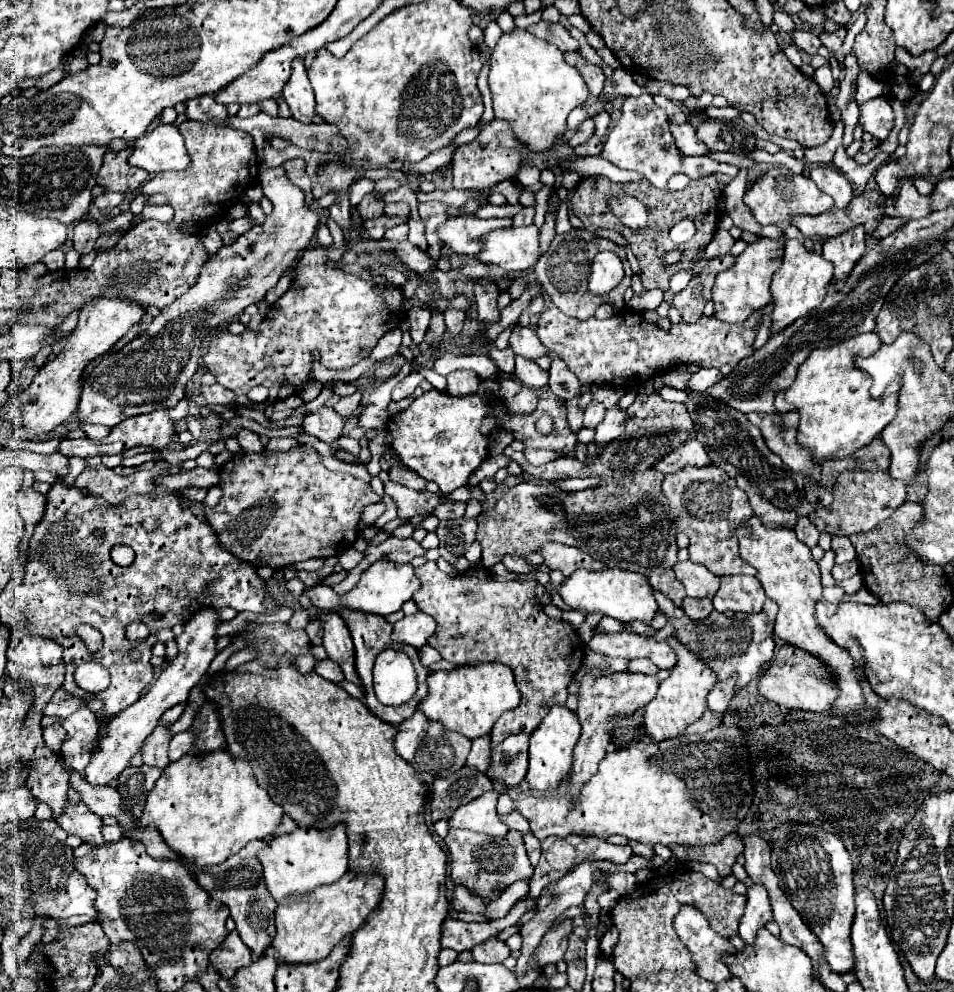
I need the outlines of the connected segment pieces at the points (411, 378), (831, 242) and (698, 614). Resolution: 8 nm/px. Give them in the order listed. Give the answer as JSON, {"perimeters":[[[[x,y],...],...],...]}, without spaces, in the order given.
{"perimeters":[[[[419,370],[409,372],[409,374],[407,374],[407,376],[393,388],[393,392],[391,392],[391,400],[393,400],[393,402],[399,402],[403,396],[413,394],[413,390],[415,390],[423,380],[425,380],[425,376],[423,376]]],[[[855,226],[853,230],[847,230],[847,234],[839,234],[839,238],[827,238],[823,244],[823,258],[835,266],[837,282],[845,280],[845,276],[853,270],[863,252],[865,252],[863,226]]],[[[687,596],[683,600],[683,610],[685,610],[685,614],[689,614],[689,618],[701,620],[713,612],[713,604],[709,598],[689,598]]]]}

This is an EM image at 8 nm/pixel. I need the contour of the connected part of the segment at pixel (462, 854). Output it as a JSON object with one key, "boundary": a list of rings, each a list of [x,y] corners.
{"boundary":[[[449,830],[445,844],[451,854],[451,880],[455,884],[467,886],[479,896],[497,898],[499,892],[495,892],[495,886],[513,884],[533,876],[533,868],[523,844],[523,834],[517,830],[509,830],[505,838],[491,838],[469,830]]]}

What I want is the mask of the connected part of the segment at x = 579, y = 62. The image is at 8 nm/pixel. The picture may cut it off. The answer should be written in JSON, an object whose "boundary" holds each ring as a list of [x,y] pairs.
{"boundary":[[[569,52],[569,54],[565,54],[565,60],[581,72],[583,80],[585,80],[587,86],[589,86],[589,92],[591,92],[593,96],[599,96],[601,90],[603,90],[603,84],[605,84],[605,74],[603,74],[603,70],[601,70],[599,66],[595,66],[593,62],[585,60],[579,52]]]}

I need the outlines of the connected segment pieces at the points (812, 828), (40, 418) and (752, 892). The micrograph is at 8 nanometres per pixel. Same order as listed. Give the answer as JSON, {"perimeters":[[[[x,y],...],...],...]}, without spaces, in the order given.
{"perimeters":[[[[783,824],[771,832],[771,868],[779,878],[779,888],[787,894],[793,908],[821,940],[833,972],[853,968],[851,924],[853,904],[853,866],[843,842],[815,824]]],[[[97,298],[89,306],[85,306],[85,310],[81,310],[79,324],[71,332],[71,336],[67,336],[63,350],[57,354],[57,358],[53,362],[47,362],[39,370],[39,374],[35,376],[31,386],[21,394],[19,408],[21,408],[23,416],[21,416],[19,424],[25,428],[25,436],[23,436],[25,440],[35,440],[41,434],[49,434],[55,426],[63,424],[77,410],[77,402],[79,402],[79,394],[81,394],[79,376],[81,376],[83,368],[93,358],[111,350],[111,346],[119,338],[123,338],[127,334],[127,330],[141,320],[143,314],[145,314],[145,310],[133,302],[105,300],[105,298]]],[[[753,884],[747,890],[747,908],[739,922],[739,936],[753,944],[753,938],[759,928],[763,928],[769,920],[773,920],[771,914],[771,898],[767,894],[767,888],[763,884]]]]}

